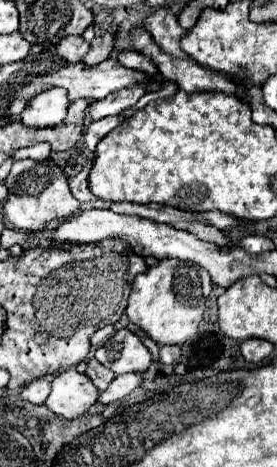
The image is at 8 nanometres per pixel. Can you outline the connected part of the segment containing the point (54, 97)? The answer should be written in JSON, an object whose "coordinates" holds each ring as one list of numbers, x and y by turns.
{"coordinates":[[47,89,33,97,27,107,21,113,21,121,27,127,33,129,47,129,47,127,57,127,59,123,65,121,67,117,67,91,63,89]]}

